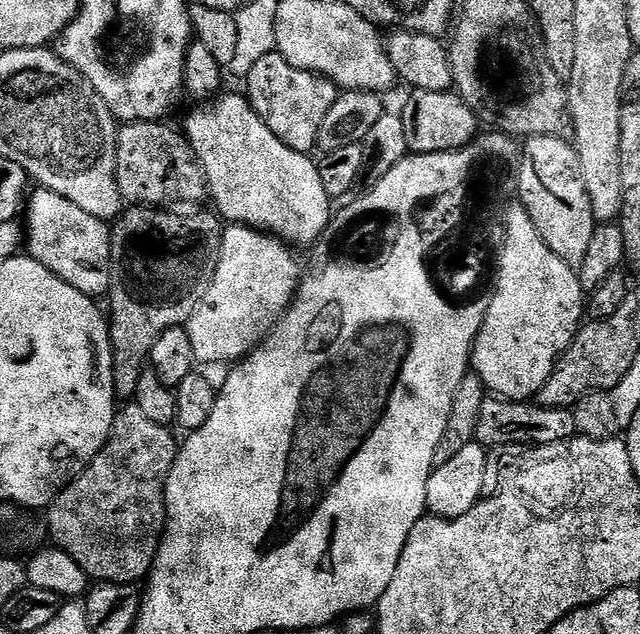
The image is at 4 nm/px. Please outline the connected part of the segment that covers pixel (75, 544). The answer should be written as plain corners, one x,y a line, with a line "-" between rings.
127,402
116,411
107,445
90,462
76,480
60,490
46,509
46,535
54,547
65,550
92,581
104,584
134,584
146,581
151,561
159,549
161,525
165,520
163,499
169,474
173,470
177,440
166,424
149,419
141,406

